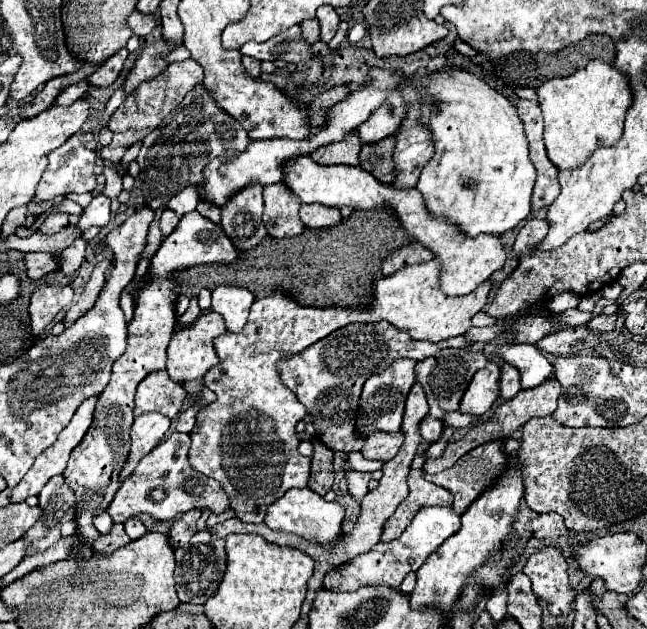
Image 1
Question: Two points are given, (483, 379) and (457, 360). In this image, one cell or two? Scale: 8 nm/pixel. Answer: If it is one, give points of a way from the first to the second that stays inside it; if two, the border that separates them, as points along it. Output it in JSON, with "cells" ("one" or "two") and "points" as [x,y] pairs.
{"cells":"two","points":[[457,410],[461,397],[467,390],[473,375],[479,369],[482,369],[488,361]]}

